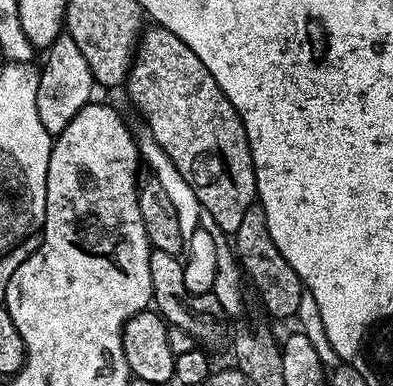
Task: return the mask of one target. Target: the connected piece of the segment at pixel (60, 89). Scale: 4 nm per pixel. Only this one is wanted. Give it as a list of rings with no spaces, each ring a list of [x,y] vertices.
[[[62,32],[55,38],[53,44],[47,48],[45,56],[46,60],[41,65],[39,80],[36,83],[38,120],[48,133],[57,136],[69,125],[78,110],[91,103],[96,83],[82,50],[75,45],[74,38],[67,32]]]

